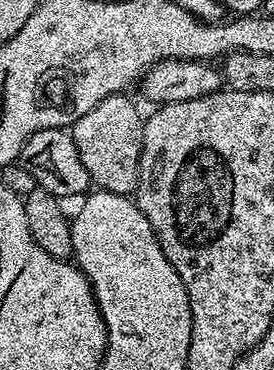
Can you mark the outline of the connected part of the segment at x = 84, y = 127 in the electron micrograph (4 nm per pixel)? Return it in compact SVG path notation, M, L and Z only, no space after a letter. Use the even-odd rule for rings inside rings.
M126 93L104 97L104 101L75 121L72 134L76 153L80 153L84 169L88 169L91 184L100 191L133 196L138 189L144 115L130 97Z

